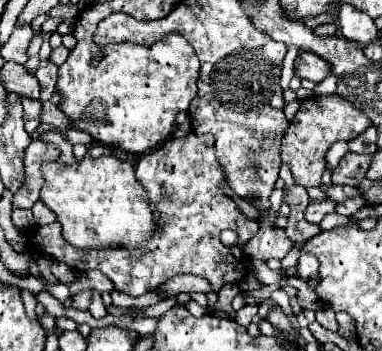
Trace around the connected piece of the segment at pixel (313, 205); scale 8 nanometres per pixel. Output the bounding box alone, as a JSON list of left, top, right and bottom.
[304,199,336,225]

